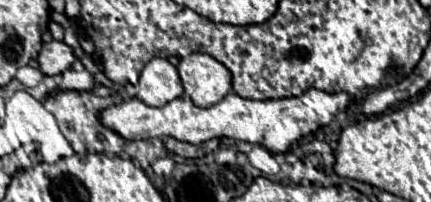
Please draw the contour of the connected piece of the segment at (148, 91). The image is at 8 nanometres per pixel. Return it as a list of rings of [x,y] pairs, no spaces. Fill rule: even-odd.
[[[152,58],[140,72],[136,98],[148,106],[164,106],[184,94],[178,70],[166,58]]]

